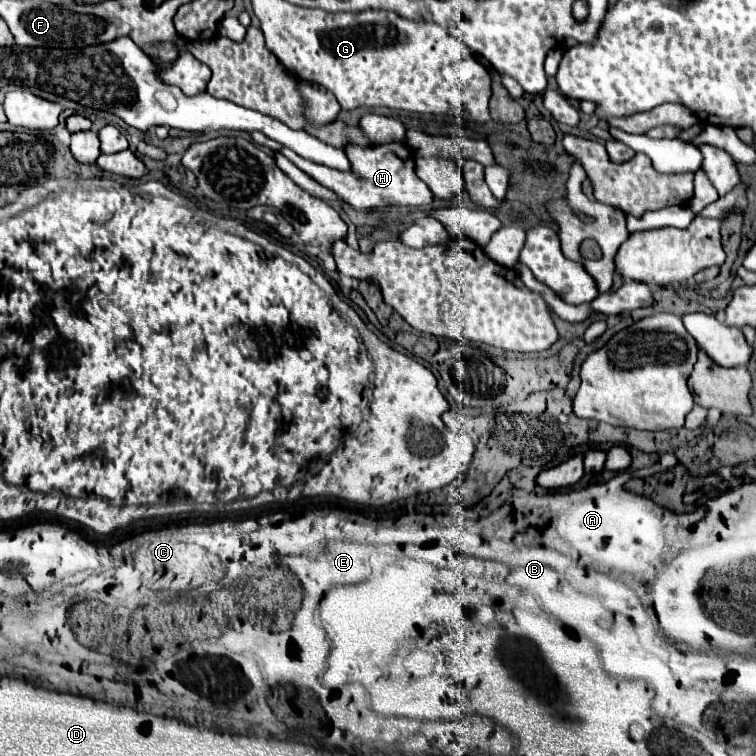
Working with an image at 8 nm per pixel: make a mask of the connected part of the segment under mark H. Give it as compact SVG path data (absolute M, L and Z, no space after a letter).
M383 144L383 146L373 146L373 148L359 148L359 146L347 146L347 158L351 160L351 172L341 172L341 170L331 170L327 166L319 166L311 160L299 158L293 150L281 148L279 150L287 160L291 160L299 170L303 170L307 176L315 178L319 184L325 184L331 192L339 196L341 202L351 204L355 210L367 212L369 208L375 206L427 206L433 200L431 190L417 178L415 174L415 160L411 150L401 144Z

